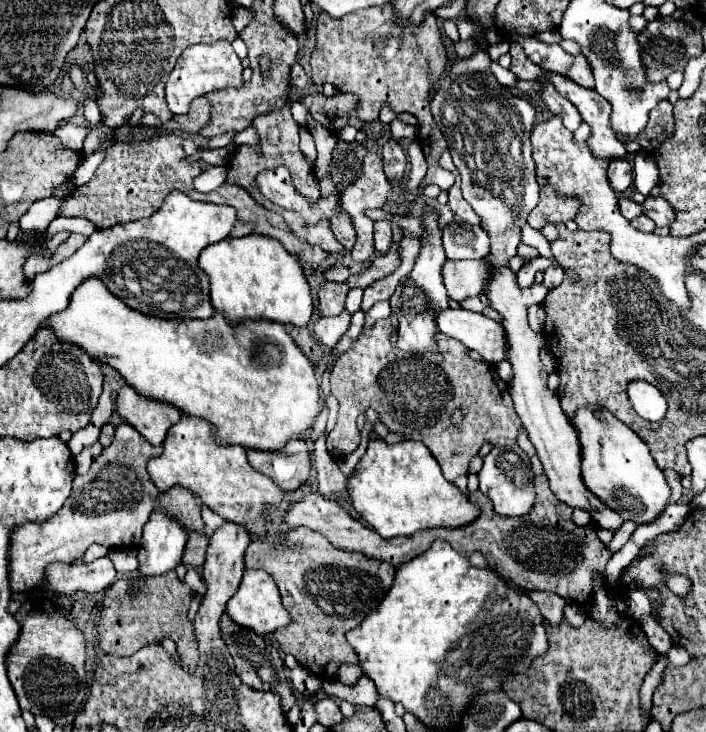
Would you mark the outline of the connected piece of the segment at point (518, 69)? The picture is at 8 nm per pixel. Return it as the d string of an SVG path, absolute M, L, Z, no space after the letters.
M511 43L511 57L513 57L513 61L511 61L511 71L515 73L515 77L519 77L519 79L537 79L537 77L541 77L543 75L543 69L539 69L525 53L523 53L523 49L521 49L521 45L519 43Z

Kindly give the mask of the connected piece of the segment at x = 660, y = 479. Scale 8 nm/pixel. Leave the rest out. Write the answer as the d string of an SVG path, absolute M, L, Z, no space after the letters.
M601 405L579 407L569 417L569 423L573 423L581 443L581 477L585 487L623 519L639 525L651 523L669 501L669 485L647 445Z

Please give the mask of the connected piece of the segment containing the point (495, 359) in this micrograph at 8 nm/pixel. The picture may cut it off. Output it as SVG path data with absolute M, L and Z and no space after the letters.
M465 309L439 311L433 321L441 333L461 341L467 349L477 351L485 361L495 365L505 359L505 333L501 323Z

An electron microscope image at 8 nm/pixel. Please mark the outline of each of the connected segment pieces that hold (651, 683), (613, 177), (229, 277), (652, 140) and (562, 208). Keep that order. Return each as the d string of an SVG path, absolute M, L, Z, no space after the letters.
M659 655L657 663L651 667L651 671L645 675L643 683L641 683L641 693L639 693L639 701L641 701L641 713L649 715L651 713L651 695L653 689L659 685L661 681L661 671L667 667L667 655Z
M611 159L607 167L607 177L615 193L623 193L633 183L633 169L627 159Z
M255 233L247 237L227 237L201 251L199 267L209 275L213 307L223 311L231 323L269 319L305 327L313 315L311 287L303 269L277 239Z
M668 99L662 100L649 114L647 129L641 131L641 135L625 136L615 133L622 143L637 141L643 151L653 151L657 145L661 145L669 133L674 131L673 105Z
M543 185L541 187L541 201L539 205L529 213L529 219L527 223L535 229L543 227L545 221L553 221L553 223L561 223L561 221L569 221L575 217L579 209L579 203L577 199L571 199L571 197L557 197L553 187L551 185Z

